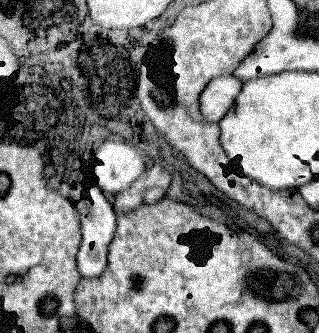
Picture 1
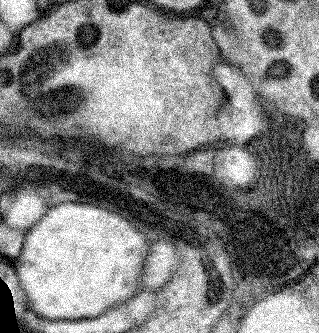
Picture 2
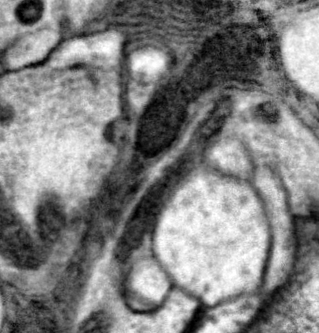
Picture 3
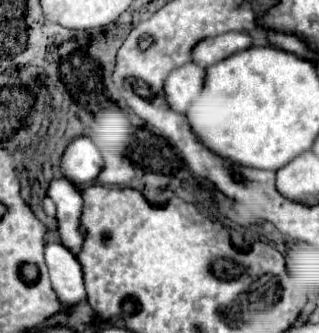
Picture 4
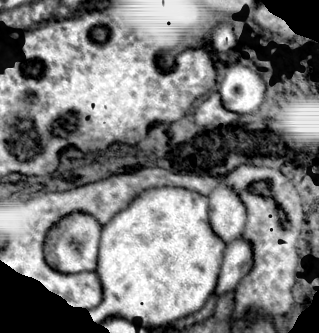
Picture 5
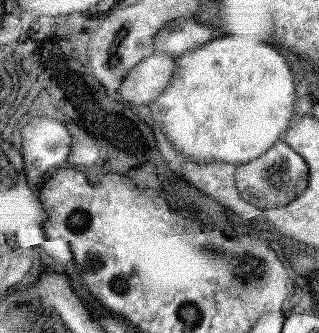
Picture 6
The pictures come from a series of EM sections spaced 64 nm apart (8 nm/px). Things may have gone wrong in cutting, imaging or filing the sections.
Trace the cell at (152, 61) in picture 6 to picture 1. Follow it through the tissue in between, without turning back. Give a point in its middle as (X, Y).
(217, 99)

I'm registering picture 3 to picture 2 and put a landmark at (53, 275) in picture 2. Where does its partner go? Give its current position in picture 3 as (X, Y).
(220, 271)

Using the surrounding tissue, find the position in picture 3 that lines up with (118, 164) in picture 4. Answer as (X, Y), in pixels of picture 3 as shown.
(146, 91)

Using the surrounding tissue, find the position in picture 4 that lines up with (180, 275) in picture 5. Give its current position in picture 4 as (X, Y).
(252, 81)

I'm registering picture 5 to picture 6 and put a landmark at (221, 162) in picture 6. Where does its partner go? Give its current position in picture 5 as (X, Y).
(120, 208)

